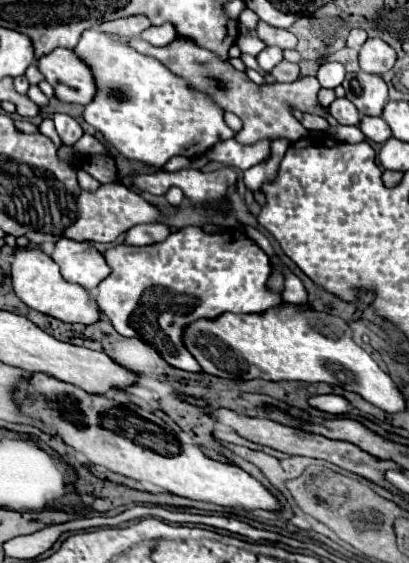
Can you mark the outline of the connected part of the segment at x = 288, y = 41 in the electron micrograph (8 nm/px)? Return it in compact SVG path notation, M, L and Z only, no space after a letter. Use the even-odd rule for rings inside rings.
M259 20L257 28L255 28L255 36L259 36L267 46L279 46L279 48L295 48L297 46L295 34L291 34L289 30L273 28L273 26L265 24L263 20Z

